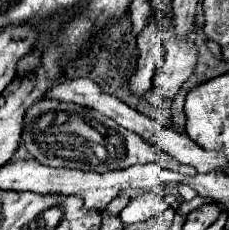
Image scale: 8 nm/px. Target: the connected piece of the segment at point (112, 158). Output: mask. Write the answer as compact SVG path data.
M57 99L39 101L35 107L27 111L21 143L39 163L49 167L67 167L67 169L79 169L79 171L105 173L111 169L127 169L135 165L129 161L149 161L149 163L157 161L175 173L181 173L187 177L197 175L197 171L191 165L179 163L171 155L145 143L137 133L127 131L125 127L117 125L113 119L101 115L99 111L75 105L75 103L61 103Z

